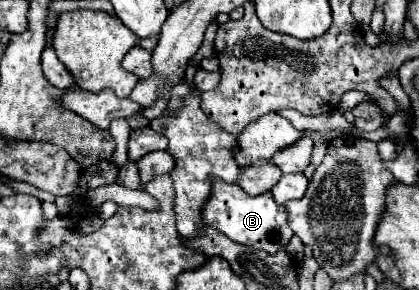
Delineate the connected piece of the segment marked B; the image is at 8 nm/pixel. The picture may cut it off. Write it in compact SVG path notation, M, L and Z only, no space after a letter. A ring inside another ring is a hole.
M212 177L212 193L204 203L202 211L204 211L202 213L204 225L222 231L228 239L236 243L262 249L266 253L276 253L280 247L288 245L292 237L292 229L288 229L288 221L286 221L286 209L272 199L270 191L252 197L244 193L236 183L226 183Z

